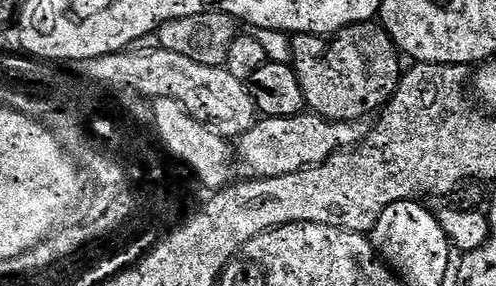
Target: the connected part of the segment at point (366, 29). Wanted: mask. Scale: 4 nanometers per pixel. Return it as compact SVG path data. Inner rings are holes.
M375 21L355 22L327 36L298 34L291 44L290 65L304 89L305 107L332 122L358 122L367 119L367 114L383 111L402 77L402 55Z

